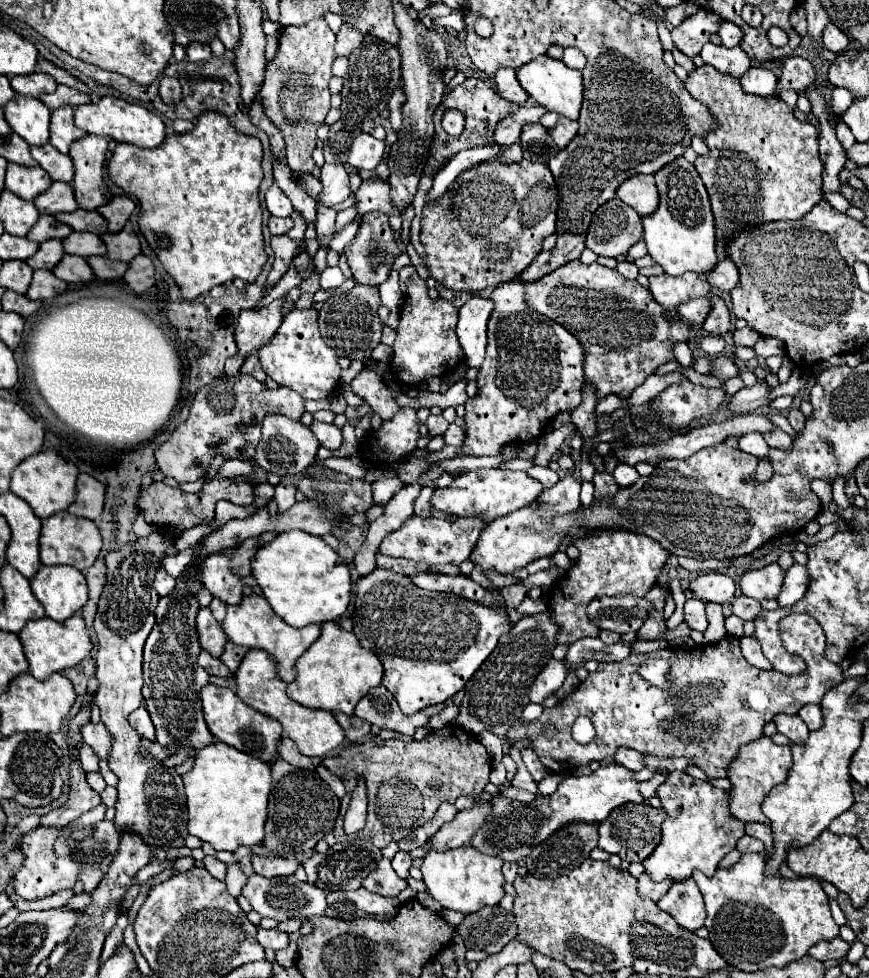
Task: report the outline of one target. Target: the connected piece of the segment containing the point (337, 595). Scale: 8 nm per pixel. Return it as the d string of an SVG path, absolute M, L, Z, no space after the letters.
M292 530L278 534L272 542L258 548L256 556L252 556L252 576L262 588L264 598L272 606L272 610L290 626L304 628L308 624L322 624L328 620L338 620L350 604L350 570L346 562L318 536Z

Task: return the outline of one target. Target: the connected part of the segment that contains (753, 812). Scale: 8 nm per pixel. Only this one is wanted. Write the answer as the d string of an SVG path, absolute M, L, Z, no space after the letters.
M762 736L750 744L740 746L736 758L728 766L728 780L732 784L730 788L730 810L732 816L744 824L748 822L760 822L768 824L766 816L762 814L760 806L766 794L780 782L786 780L788 768L792 766L792 752L790 746L776 746L768 736Z

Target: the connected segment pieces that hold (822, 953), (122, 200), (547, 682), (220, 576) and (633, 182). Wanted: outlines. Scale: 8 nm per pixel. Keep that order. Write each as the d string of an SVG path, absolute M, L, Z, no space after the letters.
M836 936L834 940L830 942L820 942L816 944L808 954L820 962L826 962L826 960L840 960L840 958L846 958L850 950L850 944L844 942L840 936Z
M114 196L108 204L98 208L98 212L108 220L108 232L120 232L128 222L130 214L134 212L136 204L128 196Z
M550 660L550 664L544 668L544 672L540 672L540 676L536 676L534 684L532 684L532 692L530 692L530 702L538 702L542 704L542 700L556 692L564 680L566 680L566 664L558 662L558 660Z
M230 552L208 556L202 564L204 568L204 588L210 590L210 594L218 600L224 600L224 604L240 604L242 600L242 588L238 576L230 572Z
M638 174L638 176L632 176L628 178L618 190L616 190L616 196L632 206L640 218L644 216L650 216L652 212L656 212L658 208L658 188L654 184L654 176L644 176L644 174Z

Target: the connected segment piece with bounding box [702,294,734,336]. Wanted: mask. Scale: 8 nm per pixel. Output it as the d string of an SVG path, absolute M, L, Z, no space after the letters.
M712 294L710 300L712 300L712 312L708 314L708 318L702 324L702 328L708 334L716 334L716 336L724 336L724 334L732 332L734 328L732 328L732 322L730 322L730 312L728 312L726 304L722 302L722 298Z

